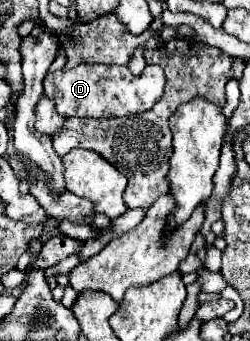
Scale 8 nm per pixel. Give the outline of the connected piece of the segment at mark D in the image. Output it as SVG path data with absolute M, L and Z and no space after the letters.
M77 65L75 69L61 69L57 73L49 73L43 85L45 95L55 101L57 113L61 113L63 117L127 117L133 113L149 111L161 99L165 87L165 73L157 65L147 65L143 75L139 77L133 77L126 65Z

